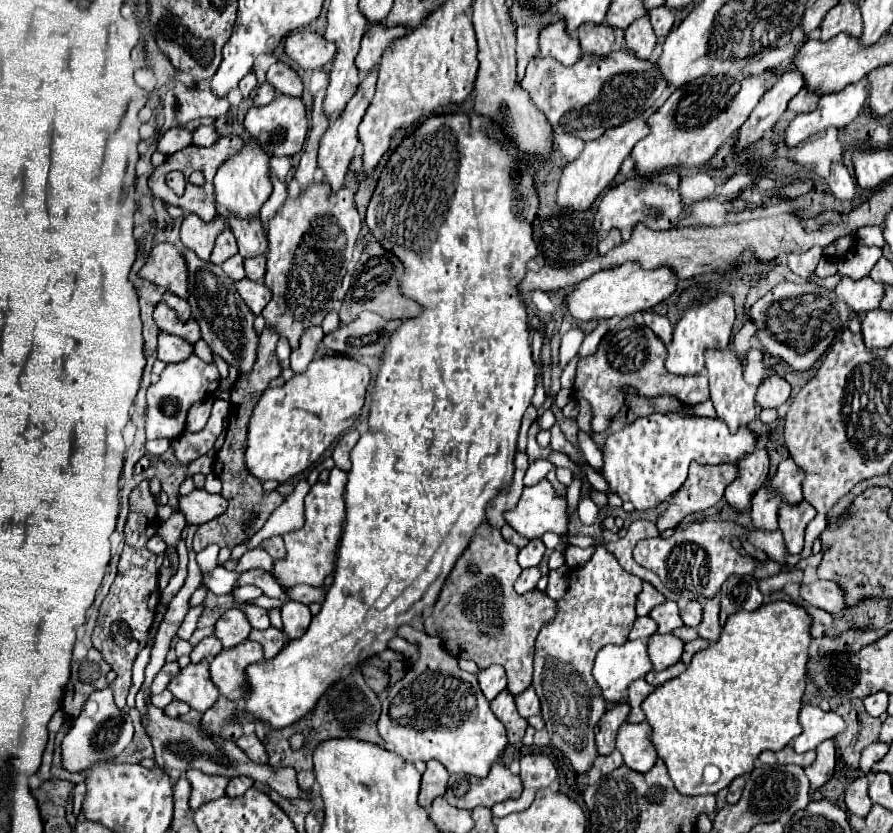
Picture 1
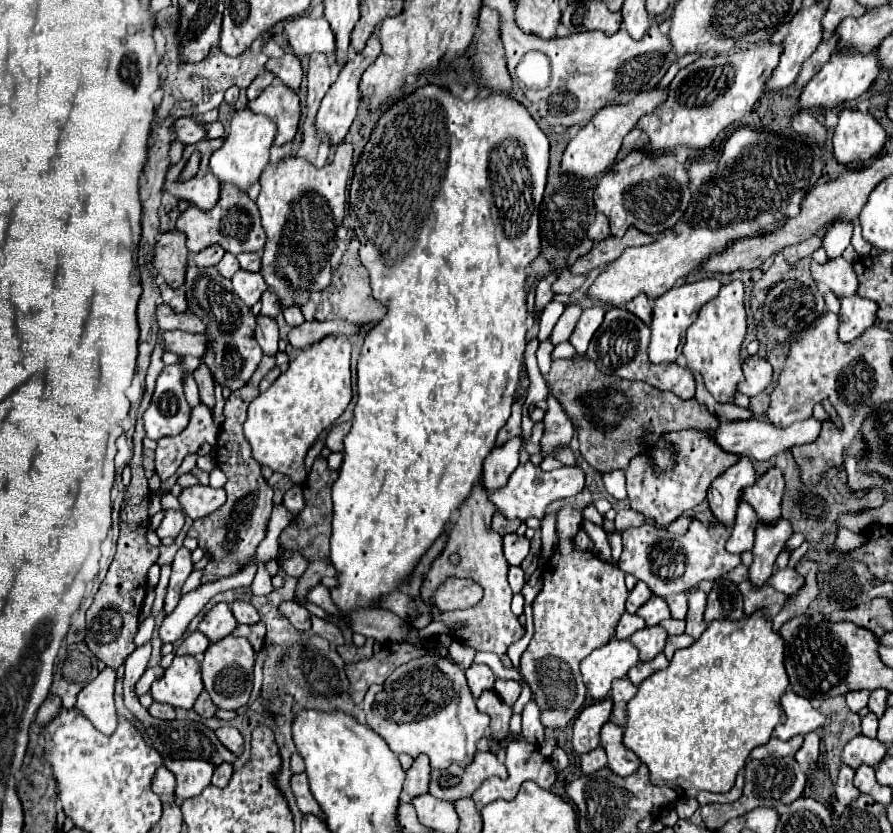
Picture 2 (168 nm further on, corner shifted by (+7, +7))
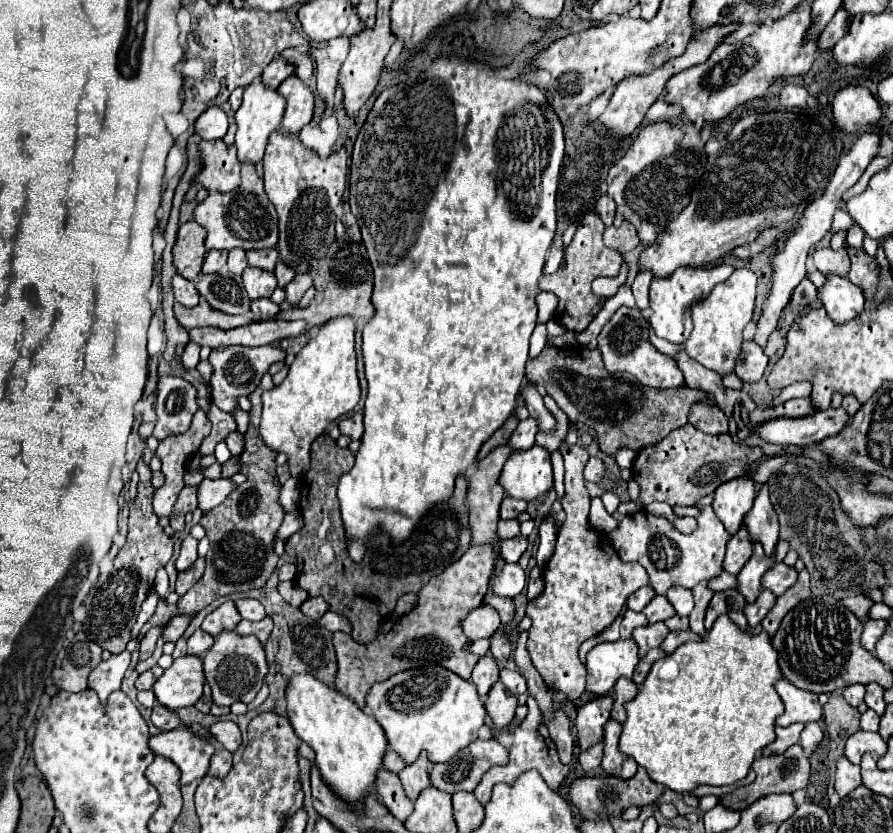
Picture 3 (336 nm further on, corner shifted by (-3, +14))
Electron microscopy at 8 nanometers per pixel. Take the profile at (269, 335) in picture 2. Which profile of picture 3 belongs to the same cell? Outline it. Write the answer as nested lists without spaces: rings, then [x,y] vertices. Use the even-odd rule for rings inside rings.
[[[260,298],[260,300],[252,302],[252,312],[254,312],[254,316],[268,320],[268,318],[276,318],[276,314],[280,312],[280,306],[268,298]]]

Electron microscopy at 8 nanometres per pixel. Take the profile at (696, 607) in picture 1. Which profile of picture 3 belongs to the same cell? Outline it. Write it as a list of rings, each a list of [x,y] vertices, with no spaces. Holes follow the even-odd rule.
[[[672,586],[666,592],[666,598],[670,600],[670,604],[676,608],[676,614],[680,616],[690,616],[692,608],[694,608],[694,596],[692,590],[684,588],[684,586]]]

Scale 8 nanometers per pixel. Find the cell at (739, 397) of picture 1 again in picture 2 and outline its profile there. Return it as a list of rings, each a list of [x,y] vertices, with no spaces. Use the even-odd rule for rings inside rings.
[[[730,281],[722,285],[720,293],[710,299],[698,313],[698,319],[686,333],[686,345],[682,355],[686,359],[686,367],[698,371],[704,377],[706,389],[718,403],[732,403],[738,381],[742,375],[742,359],[740,345],[746,335],[746,311],[744,311],[744,285],[742,281]]]

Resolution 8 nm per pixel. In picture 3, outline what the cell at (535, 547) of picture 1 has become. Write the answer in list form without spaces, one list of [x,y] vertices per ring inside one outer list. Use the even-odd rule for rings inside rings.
[[[516,536],[516,538],[508,538],[508,540],[502,540],[502,558],[508,560],[508,562],[518,562],[520,556],[524,554],[528,546],[528,540],[524,536]]]

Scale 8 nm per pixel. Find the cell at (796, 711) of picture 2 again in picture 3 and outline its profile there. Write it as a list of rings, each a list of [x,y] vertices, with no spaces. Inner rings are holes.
[[[786,678],[776,682],[776,690],[784,702],[784,714],[776,718],[778,726],[790,726],[796,722],[818,722],[822,718],[822,704],[818,702],[818,694],[800,690]]]

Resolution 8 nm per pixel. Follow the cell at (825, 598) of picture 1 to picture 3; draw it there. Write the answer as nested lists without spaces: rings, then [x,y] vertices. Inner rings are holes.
[[[778,562],[762,576],[762,586],[772,590],[776,596],[782,596],[790,586],[796,584],[796,580],[798,580],[796,568],[786,566],[784,562]]]

